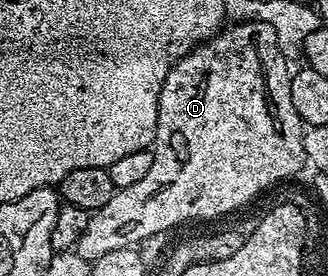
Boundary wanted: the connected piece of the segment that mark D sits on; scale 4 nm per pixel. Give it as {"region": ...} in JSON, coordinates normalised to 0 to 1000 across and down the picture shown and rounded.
{"region":[[[768,76],[726,80],[674,105],[668,123],[637,138],[631,152],[598,167],[567,203],[555,203],[518,246],[506,290],[494,304],[494,333],[482,348],[482,464],[476,467],[476,511],[463,543],[463,591],[457,623],[421,652],[421,667],[396,667],[396,681],[357,688],[348,710],[335,710],[326,739],[311,739],[271,786],[262,812],[262,841],[250,841],[238,909],[256,938],[290,942],[323,928],[335,913],[360,913],[372,899],[399,891],[424,895],[424,877],[439,877],[448,862],[463,862],[473,848],[500,848],[521,819],[549,819],[558,804],[585,804],[595,790],[671,790],[680,775],[695,775],[704,761],[720,761],[729,746],[753,739],[765,717],[790,710],[802,688],[826,681],[838,659],[866,659],[875,645],[890,645],[924,601],[933,601],[927,569],[927,475],[933,464],[866,464],[872,442],[854,435],[841,406],[841,377],[823,341],[817,312],[817,254],[805,254],[805,225],[793,210],[793,181],[780,159],[780,116],[768,116]]]}

